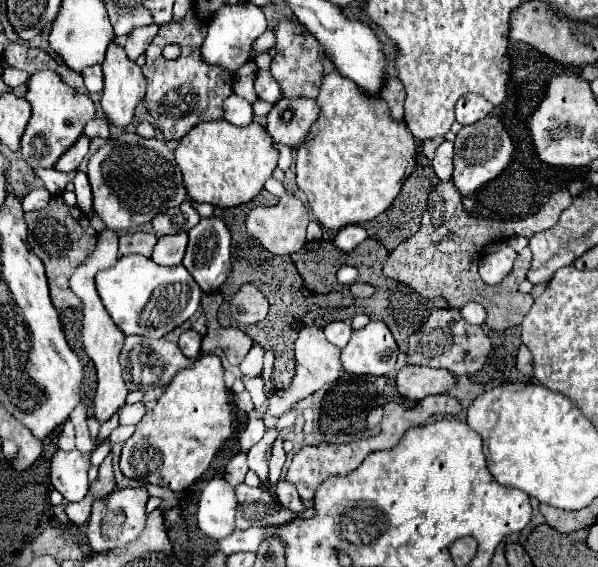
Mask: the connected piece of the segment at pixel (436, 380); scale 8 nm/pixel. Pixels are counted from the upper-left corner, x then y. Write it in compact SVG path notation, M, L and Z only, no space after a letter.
M406 365L398 371L396 385L400 385L400 393L408 399L424 399L428 395L446 393L450 387L458 383L458 377L448 369L432 369L424 365Z

